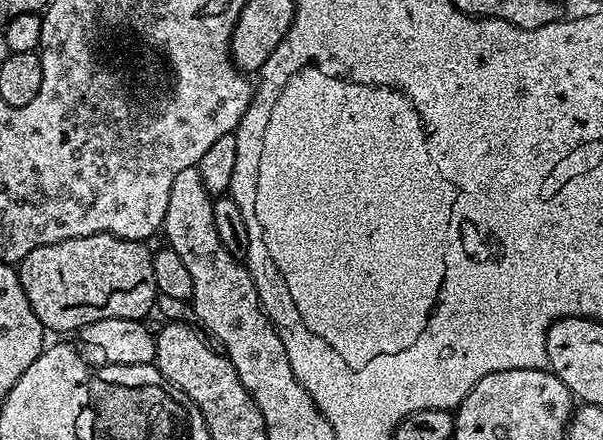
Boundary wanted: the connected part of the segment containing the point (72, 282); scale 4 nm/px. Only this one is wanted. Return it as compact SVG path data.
M97 232L91 236L81 236L80 238L68 238L61 240L55 244L48 246L40 246L36 250L32 250L20 261L20 286L24 286L24 294L28 298L28 302L32 306L32 310L36 314L36 318L40 318L43 329L54 332L74 332L77 330L85 330L92 322L100 322L100 318L128 318L129 320L142 320L146 318L149 312L156 304L156 289L154 286L154 267L152 266L151 249L146 249L147 245L141 240L125 240L119 236L113 236L107 232Z

